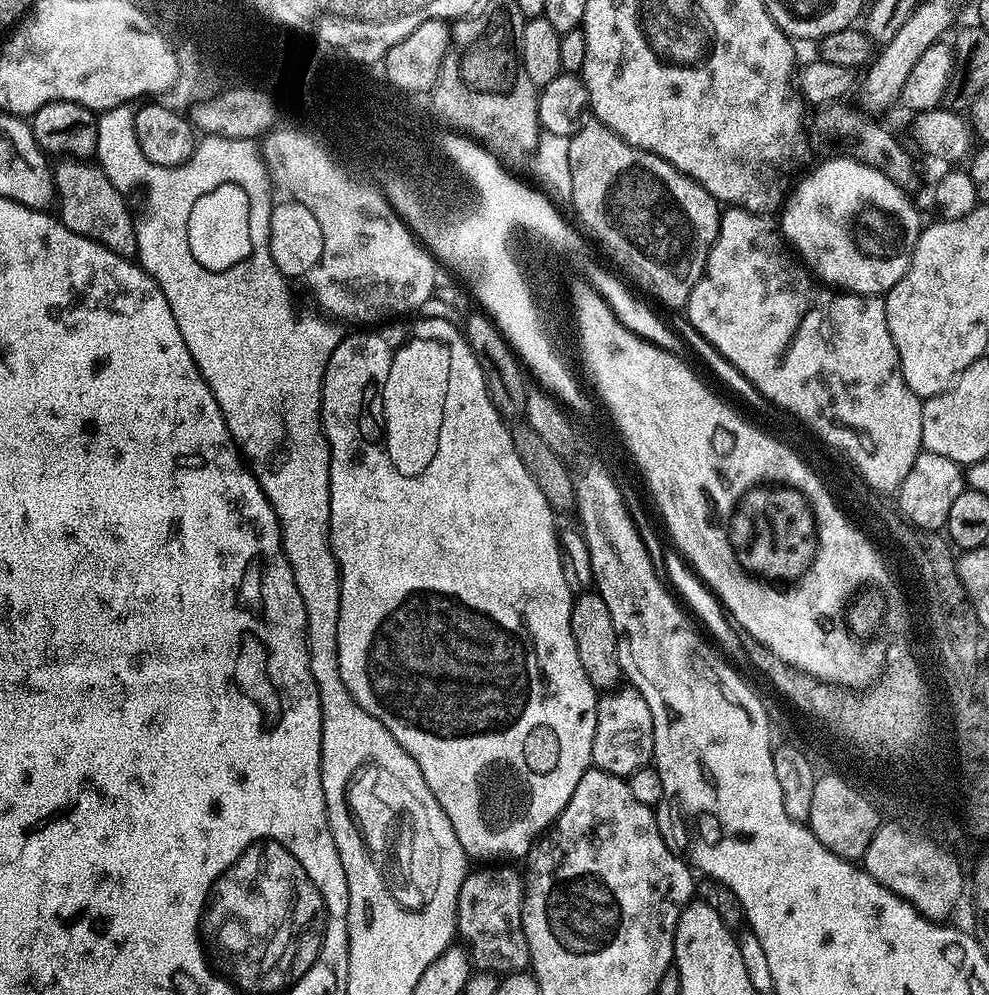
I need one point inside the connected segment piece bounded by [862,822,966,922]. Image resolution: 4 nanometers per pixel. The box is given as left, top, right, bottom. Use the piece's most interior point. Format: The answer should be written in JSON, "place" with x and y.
{"place":[931,881]}

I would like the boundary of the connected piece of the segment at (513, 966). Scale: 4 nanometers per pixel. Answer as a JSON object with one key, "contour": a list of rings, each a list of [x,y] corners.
{"contour":[[[480,866],[477,872],[467,873],[464,876],[462,886],[458,890],[456,897],[456,936],[459,939],[464,939],[463,947],[466,949],[467,956],[473,969],[479,970],[484,974],[513,974],[515,972],[523,972],[530,964],[530,950],[526,946],[526,934],[522,930],[522,902],[524,901],[524,878],[518,871],[515,872],[515,867],[504,866],[508,868],[496,868],[500,866]]]}

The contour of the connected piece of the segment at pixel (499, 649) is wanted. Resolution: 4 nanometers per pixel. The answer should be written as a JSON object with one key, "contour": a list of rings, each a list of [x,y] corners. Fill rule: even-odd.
{"contour":[[[430,317],[409,319],[407,322],[388,322],[383,326],[373,327],[371,330],[356,330],[353,336],[345,335],[334,351],[330,354],[330,362],[326,366],[324,382],[320,385],[322,390],[322,402],[320,403],[320,420],[324,423],[324,433],[328,439],[328,445],[332,451],[330,458],[330,522],[328,523],[328,541],[332,543],[332,553],[336,564],[340,568],[340,609],[338,610],[338,666],[342,674],[342,682],[346,682],[346,690],[394,738],[398,738],[398,746],[418,762],[418,770],[422,770],[422,778],[426,786],[430,786],[430,794],[438,798],[438,806],[442,806],[444,819],[454,826],[454,834],[458,834],[458,842],[462,846],[465,857],[480,860],[476,862],[496,862],[499,856],[505,856],[505,861],[516,862],[519,858],[527,857],[532,845],[552,827],[552,824],[562,814],[566,802],[570,802],[570,794],[574,794],[574,786],[593,767],[592,747],[594,746],[594,730],[596,729],[596,702],[598,689],[592,685],[586,670],[582,670],[582,658],[578,658],[578,646],[574,642],[574,630],[572,629],[572,605],[574,603],[574,591],[568,585],[568,576],[564,573],[564,560],[560,557],[560,540],[556,537],[557,513],[546,500],[546,494],[538,490],[538,482],[530,478],[530,470],[522,466],[522,458],[518,458],[518,450],[514,450],[514,438],[512,429],[501,416],[500,409],[494,406],[494,402],[488,393],[486,378],[482,374],[482,366],[478,366],[478,358],[470,350],[464,333],[455,323]]]}

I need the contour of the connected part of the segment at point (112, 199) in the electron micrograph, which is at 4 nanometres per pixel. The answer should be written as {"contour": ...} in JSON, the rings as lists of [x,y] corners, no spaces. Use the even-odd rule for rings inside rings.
{"contour":[[[64,158],[60,165],[55,165],[54,179],[56,182],[56,200],[58,208],[60,204],[60,212],[58,211],[58,219],[74,234],[79,236],[89,236],[94,242],[98,242],[102,246],[106,246],[110,250],[119,252],[121,256],[129,258],[137,255],[136,250],[136,230],[137,221],[132,221],[132,212],[128,209],[125,193],[119,192],[114,186],[114,182],[110,182],[110,178],[106,178],[106,174],[100,169],[99,164],[88,158]]]}

